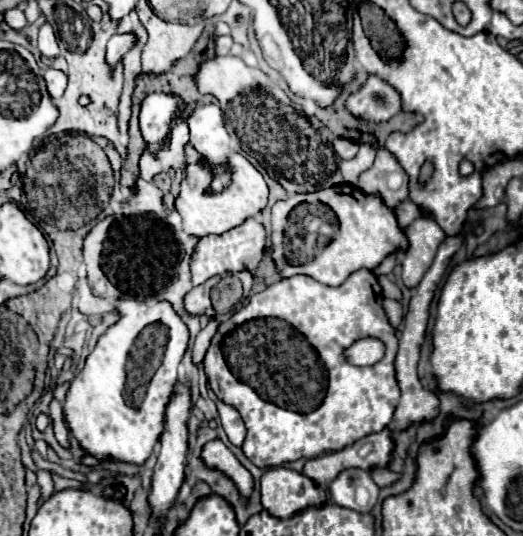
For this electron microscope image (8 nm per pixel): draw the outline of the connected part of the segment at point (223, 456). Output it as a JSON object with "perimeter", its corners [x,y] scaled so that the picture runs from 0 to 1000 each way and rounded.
{"perimeter":[[[421,815],[398,823],[386,834],[386,860],[394,871],[417,875],[436,894],[444,894],[455,920],[459,920],[459,931],[474,931],[482,924],[482,916],[486,916],[482,882],[451,856],[451,849],[424,826]]]}

